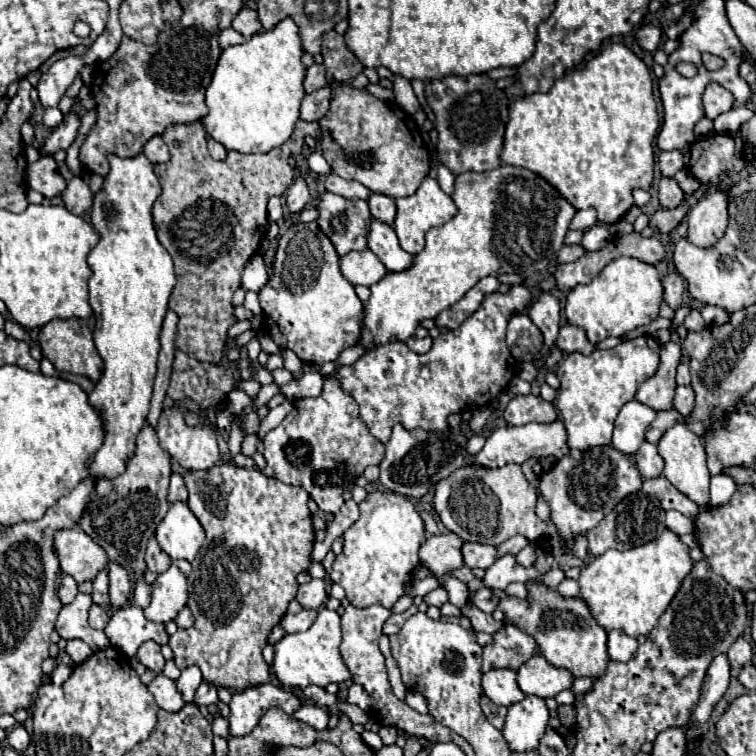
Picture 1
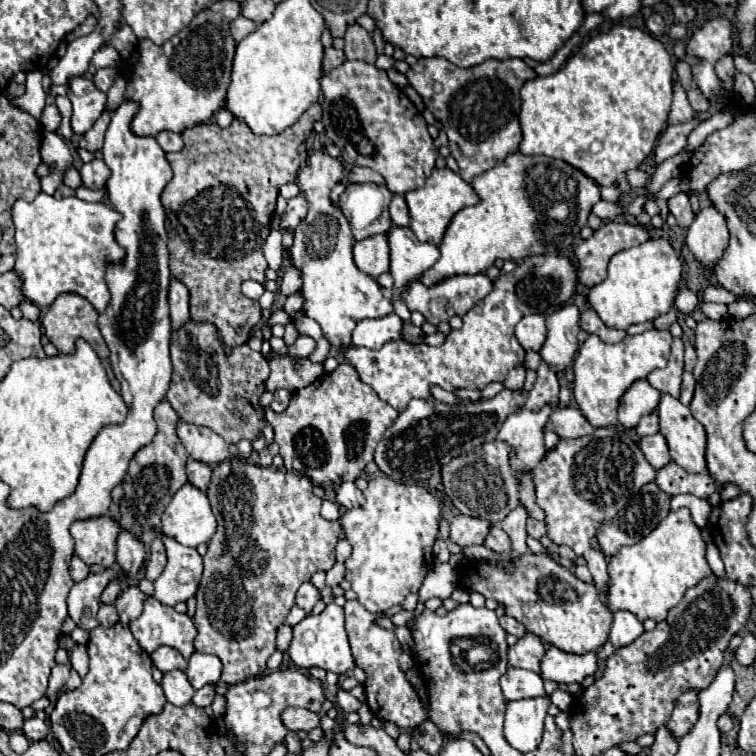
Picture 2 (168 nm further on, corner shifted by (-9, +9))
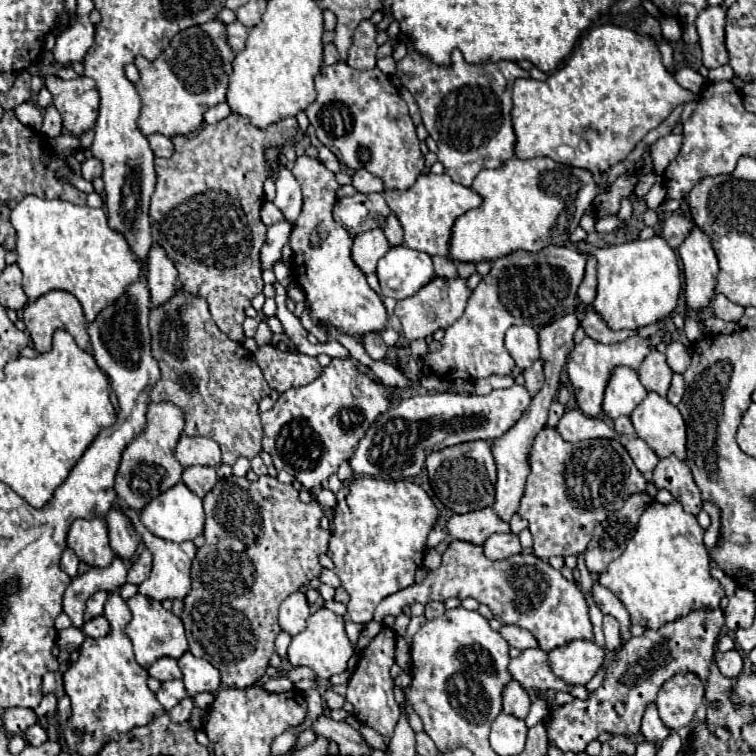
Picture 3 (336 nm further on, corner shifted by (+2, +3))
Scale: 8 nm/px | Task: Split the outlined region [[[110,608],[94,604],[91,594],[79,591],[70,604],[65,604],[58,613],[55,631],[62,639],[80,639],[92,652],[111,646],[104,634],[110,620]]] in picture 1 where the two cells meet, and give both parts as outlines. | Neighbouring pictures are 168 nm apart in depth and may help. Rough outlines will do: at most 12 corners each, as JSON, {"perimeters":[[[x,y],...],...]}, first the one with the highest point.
{"perimeters":[[[79,591],[58,613],[55,631],[92,652],[111,646],[89,624],[91,594]],[[92,604],[89,624],[95,630],[106,628],[110,608]]]}

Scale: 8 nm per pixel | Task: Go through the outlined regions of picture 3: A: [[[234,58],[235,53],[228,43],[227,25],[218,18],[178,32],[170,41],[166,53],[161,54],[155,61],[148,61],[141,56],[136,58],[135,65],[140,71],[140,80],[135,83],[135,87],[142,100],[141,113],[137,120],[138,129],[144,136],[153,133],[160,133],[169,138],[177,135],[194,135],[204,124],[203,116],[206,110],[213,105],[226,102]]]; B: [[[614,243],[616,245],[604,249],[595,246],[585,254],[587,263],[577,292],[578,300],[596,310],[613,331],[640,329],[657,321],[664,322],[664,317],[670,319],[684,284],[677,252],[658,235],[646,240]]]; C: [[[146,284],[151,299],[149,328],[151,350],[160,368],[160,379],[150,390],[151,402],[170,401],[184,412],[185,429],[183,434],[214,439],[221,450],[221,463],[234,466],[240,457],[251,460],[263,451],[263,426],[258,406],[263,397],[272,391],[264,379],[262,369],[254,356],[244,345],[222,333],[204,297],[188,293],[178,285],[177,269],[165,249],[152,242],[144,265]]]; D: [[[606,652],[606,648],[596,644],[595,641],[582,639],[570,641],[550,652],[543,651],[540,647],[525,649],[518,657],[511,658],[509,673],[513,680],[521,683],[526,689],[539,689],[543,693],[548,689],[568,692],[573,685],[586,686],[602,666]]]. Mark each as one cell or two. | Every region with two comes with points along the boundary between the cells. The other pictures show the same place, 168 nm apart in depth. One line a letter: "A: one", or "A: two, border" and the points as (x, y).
A: one
B: two, border (591, 252), (596, 260), (596, 294), (590, 305), (591, 308)
C: two, border (178, 285), (166, 300), (160, 304), (152, 305)
D: two, border (549, 652), (547, 659), (552, 670), (572, 685)

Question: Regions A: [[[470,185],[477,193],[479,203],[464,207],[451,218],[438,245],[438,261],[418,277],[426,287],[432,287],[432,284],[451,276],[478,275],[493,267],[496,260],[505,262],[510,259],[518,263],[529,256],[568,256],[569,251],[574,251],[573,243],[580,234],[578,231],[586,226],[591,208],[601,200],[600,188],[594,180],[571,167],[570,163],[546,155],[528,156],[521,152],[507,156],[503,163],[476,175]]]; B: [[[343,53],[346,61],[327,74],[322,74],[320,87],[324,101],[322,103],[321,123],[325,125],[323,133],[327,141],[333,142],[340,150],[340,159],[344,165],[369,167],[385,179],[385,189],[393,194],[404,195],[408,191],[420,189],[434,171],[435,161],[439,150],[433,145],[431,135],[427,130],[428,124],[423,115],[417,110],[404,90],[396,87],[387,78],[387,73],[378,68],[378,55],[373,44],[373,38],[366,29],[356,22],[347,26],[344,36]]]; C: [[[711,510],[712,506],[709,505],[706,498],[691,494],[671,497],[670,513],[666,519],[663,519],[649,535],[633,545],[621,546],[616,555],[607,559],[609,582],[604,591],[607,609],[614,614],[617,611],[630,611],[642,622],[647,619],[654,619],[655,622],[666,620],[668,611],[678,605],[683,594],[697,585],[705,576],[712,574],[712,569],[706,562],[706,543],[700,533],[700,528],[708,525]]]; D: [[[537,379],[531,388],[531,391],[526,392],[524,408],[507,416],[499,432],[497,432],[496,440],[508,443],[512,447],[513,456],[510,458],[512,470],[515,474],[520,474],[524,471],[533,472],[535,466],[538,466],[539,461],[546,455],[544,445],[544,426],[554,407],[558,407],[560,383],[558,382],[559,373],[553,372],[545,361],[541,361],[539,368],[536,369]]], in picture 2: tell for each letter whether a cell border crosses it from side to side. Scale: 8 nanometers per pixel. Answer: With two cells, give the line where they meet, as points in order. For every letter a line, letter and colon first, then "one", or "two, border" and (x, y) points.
A: one
B: two, border (346, 60), (364, 60), (376, 64)
C: two, border (670, 512), (684, 507), (689, 512), (692, 521), (699, 528)
D: two, border (523, 408), (535, 411), (547, 403), (552, 408)

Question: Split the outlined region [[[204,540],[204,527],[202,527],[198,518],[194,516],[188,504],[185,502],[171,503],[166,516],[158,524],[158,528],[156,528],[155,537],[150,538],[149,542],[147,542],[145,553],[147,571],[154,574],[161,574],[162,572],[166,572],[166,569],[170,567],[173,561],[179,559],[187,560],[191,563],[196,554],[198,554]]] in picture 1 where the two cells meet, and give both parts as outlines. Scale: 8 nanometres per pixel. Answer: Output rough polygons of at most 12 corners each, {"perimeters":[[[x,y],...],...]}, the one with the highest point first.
{"perimeters":[[[174,502],[155,539],[170,559],[191,563],[205,530],[187,503]],[[155,537],[147,542],[147,571],[166,572],[173,560],[160,548]]]}

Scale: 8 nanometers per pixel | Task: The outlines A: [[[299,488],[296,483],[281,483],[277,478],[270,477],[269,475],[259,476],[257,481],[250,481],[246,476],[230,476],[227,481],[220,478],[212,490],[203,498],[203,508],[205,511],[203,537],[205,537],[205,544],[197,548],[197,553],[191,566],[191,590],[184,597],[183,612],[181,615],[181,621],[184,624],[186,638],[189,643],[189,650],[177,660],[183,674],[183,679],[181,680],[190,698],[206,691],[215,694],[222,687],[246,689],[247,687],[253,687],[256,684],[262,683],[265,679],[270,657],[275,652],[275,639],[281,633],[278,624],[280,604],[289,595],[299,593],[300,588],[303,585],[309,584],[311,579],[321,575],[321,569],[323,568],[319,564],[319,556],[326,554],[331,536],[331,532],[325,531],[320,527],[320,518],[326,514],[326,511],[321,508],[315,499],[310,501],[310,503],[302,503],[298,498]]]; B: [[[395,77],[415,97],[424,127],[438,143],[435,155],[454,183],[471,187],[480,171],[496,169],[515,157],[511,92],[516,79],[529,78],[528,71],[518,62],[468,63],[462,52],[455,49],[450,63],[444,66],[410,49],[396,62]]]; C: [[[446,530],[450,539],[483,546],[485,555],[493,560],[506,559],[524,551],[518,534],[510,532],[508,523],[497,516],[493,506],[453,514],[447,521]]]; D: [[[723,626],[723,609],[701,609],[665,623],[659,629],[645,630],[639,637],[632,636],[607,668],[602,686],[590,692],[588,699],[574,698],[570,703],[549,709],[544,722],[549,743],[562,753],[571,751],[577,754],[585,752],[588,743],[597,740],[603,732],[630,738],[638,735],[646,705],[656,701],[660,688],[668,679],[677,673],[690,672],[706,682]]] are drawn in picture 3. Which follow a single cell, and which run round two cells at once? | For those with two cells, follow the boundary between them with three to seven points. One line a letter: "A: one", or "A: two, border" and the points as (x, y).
A: two, border (188, 650), (198, 657), (205, 658), (219, 672), (222, 686)
B: one
C: two, border (509, 532), (496, 532), (483, 545)
D: one

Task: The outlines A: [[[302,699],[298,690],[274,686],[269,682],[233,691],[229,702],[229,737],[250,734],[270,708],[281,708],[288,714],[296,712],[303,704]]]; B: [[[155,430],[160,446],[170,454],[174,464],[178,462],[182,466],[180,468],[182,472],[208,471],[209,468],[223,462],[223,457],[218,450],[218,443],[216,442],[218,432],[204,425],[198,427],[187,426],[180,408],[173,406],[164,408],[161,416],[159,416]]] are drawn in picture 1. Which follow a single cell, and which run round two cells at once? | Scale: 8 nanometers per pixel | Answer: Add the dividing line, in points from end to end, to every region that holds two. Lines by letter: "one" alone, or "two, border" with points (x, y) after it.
A: one
B: one

